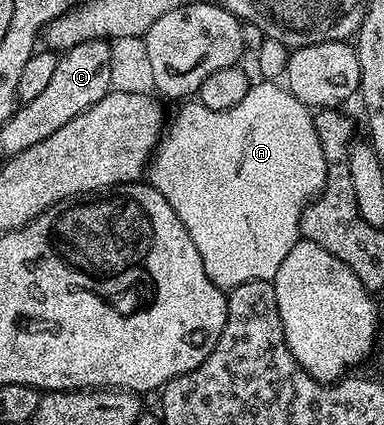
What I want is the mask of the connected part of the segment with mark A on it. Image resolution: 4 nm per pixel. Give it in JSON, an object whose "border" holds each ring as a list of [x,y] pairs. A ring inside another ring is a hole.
{"border":[[[263,79],[252,84],[245,99],[241,99],[241,103],[237,103],[237,107],[229,107],[229,111],[209,111],[209,107],[205,107],[197,99],[185,102],[176,111],[175,118],[172,121],[170,118],[166,122],[163,136],[160,137],[159,144],[155,146],[155,152],[151,154],[149,183],[157,192],[165,195],[165,203],[169,203],[169,207],[173,207],[173,211],[177,211],[177,219],[181,219],[185,231],[189,231],[189,239],[193,239],[193,247],[197,247],[197,251],[205,263],[205,275],[209,275],[209,279],[213,279],[213,283],[219,289],[230,291],[241,283],[250,281],[274,282],[277,267],[281,267],[285,255],[289,255],[289,251],[293,251],[295,244],[301,240],[299,220],[303,209],[323,192],[323,187],[329,180],[327,165],[329,166],[329,158],[321,147],[321,139],[317,135],[312,110],[308,109],[306,105],[302,105],[282,84],[276,83],[274,80]]]}

